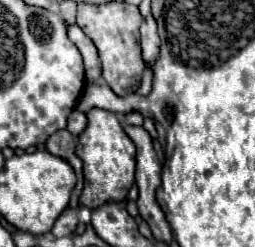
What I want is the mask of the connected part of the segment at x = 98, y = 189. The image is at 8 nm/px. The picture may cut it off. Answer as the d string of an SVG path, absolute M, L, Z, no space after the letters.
M92 109L88 113L86 129L76 137L76 155L82 159L84 169L84 189L80 203L96 209L108 201L122 201L134 183L136 171L136 147L132 139L124 133L118 117L110 111Z

